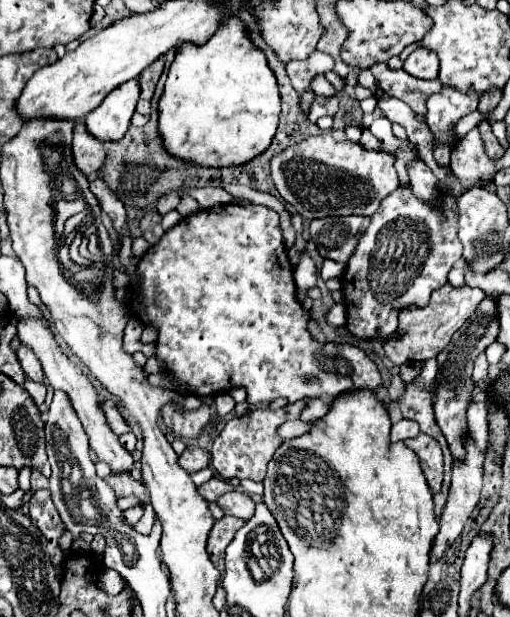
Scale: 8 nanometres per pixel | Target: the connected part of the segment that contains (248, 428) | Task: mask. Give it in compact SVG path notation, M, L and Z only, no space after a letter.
M298 401L292 405L286 405L282 409L272 411L270 407L260 407L252 409L242 417L230 419L220 435L212 443L212 467L218 471L222 479L252 479L252 481L262 481L266 475L266 465L274 457L274 451L282 445L282 437L278 435L278 427L288 421L288 419L298 419L302 409L306 407L306 401Z

